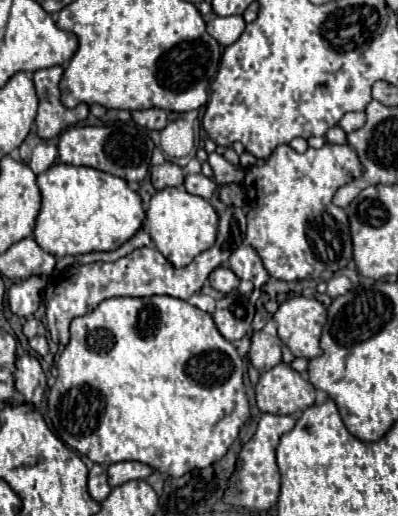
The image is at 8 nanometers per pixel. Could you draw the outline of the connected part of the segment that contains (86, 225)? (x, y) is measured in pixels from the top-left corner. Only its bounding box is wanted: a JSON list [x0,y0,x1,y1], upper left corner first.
[34,164,146,258]

